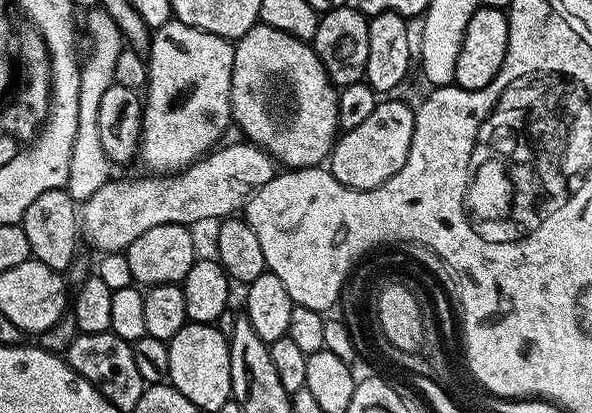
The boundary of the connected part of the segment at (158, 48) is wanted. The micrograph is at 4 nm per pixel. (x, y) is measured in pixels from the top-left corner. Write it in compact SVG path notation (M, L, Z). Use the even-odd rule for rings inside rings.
M176 18L168 20L152 33L147 49L149 78L143 92L141 113L141 142L139 160L153 174L184 172L195 160L222 143L222 136L231 127L231 74L234 45L222 36L187 26Z

